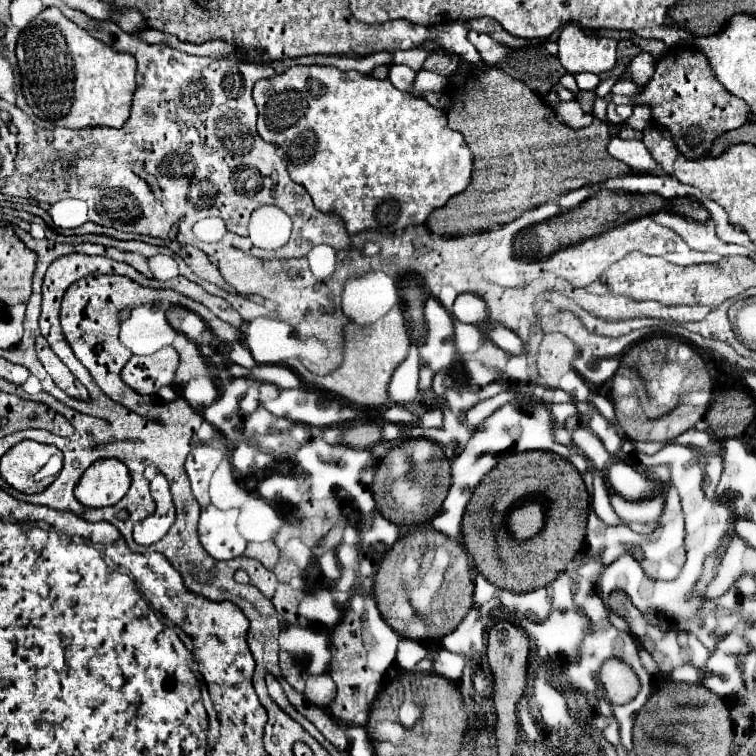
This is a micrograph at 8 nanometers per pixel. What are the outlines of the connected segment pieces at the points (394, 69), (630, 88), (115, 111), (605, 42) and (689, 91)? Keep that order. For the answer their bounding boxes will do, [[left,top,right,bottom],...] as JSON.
[[388,63,416,91],[612,81,638,95],[16,7,136,129],[558,23,616,73],[632,45,752,159]]

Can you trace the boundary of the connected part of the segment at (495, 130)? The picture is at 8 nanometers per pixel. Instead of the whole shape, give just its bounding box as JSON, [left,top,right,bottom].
[426,67,630,237]

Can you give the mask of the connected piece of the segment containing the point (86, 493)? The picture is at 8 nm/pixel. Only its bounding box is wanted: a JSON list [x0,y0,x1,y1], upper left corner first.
[74,459,130,507]

